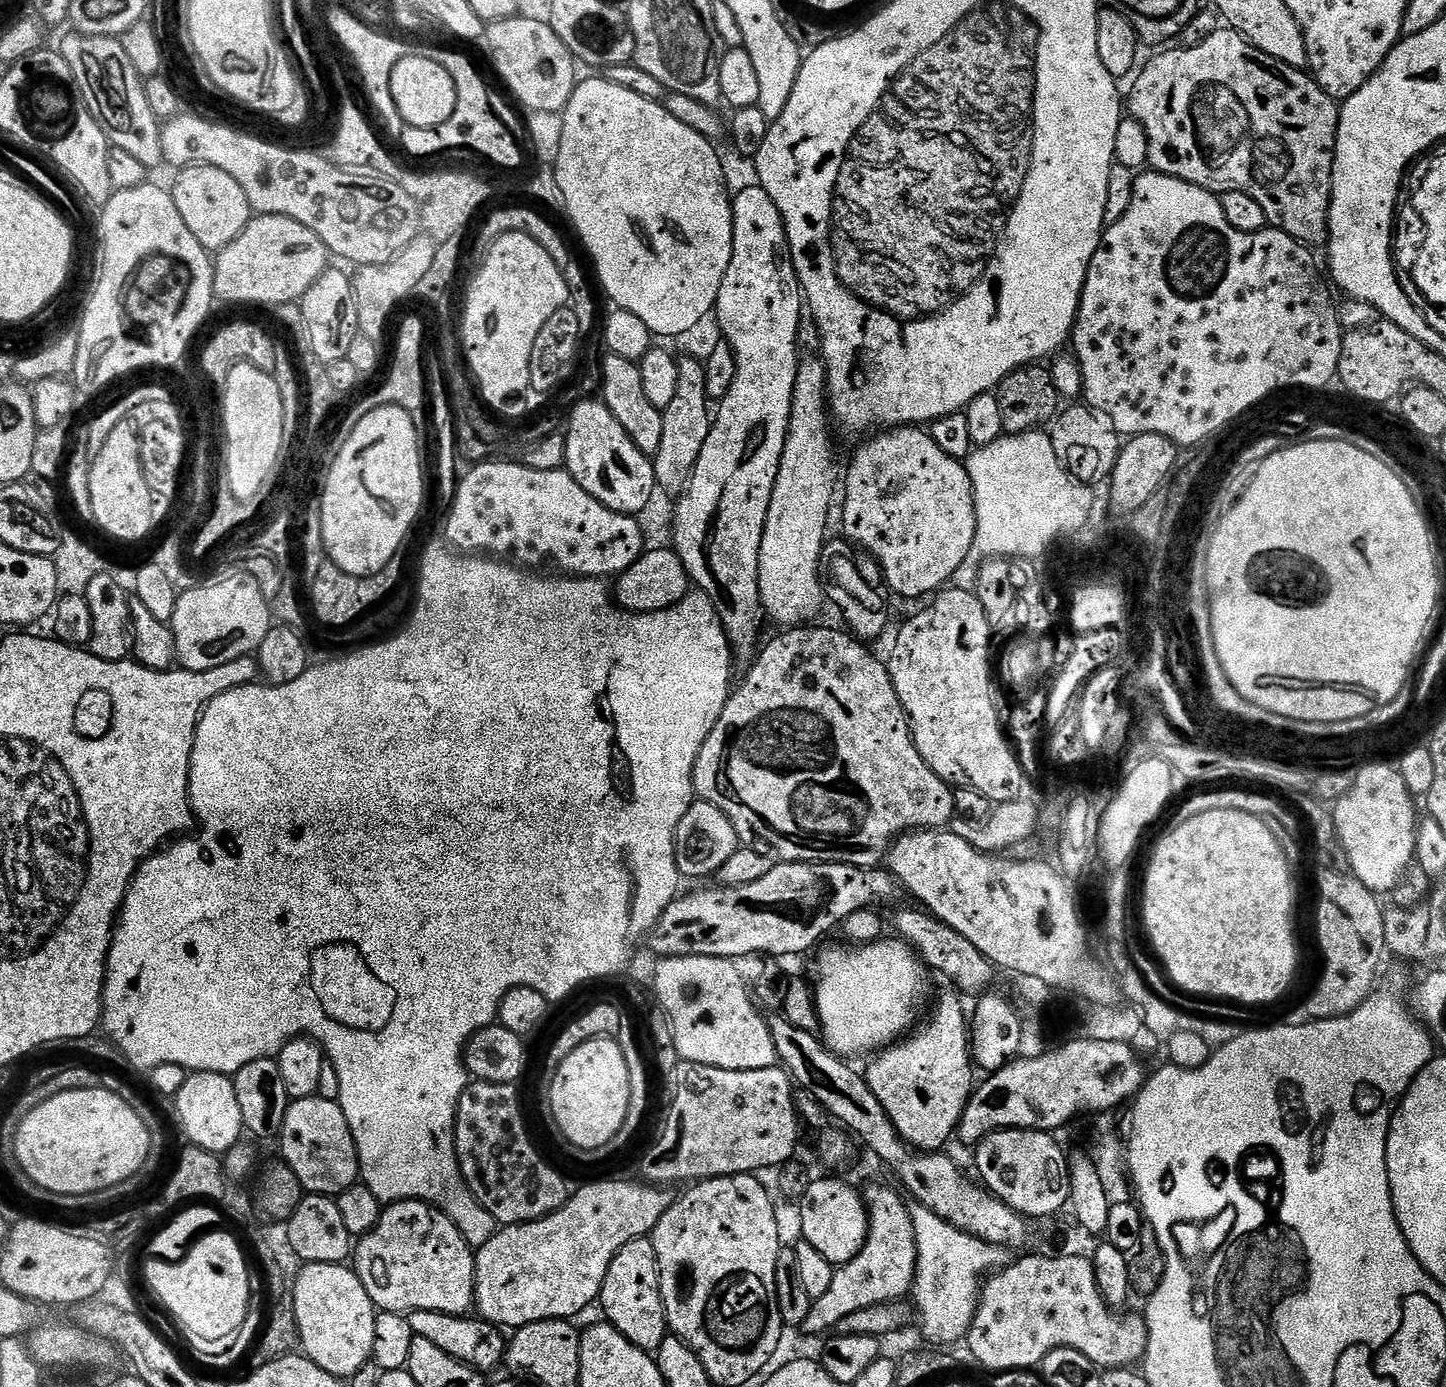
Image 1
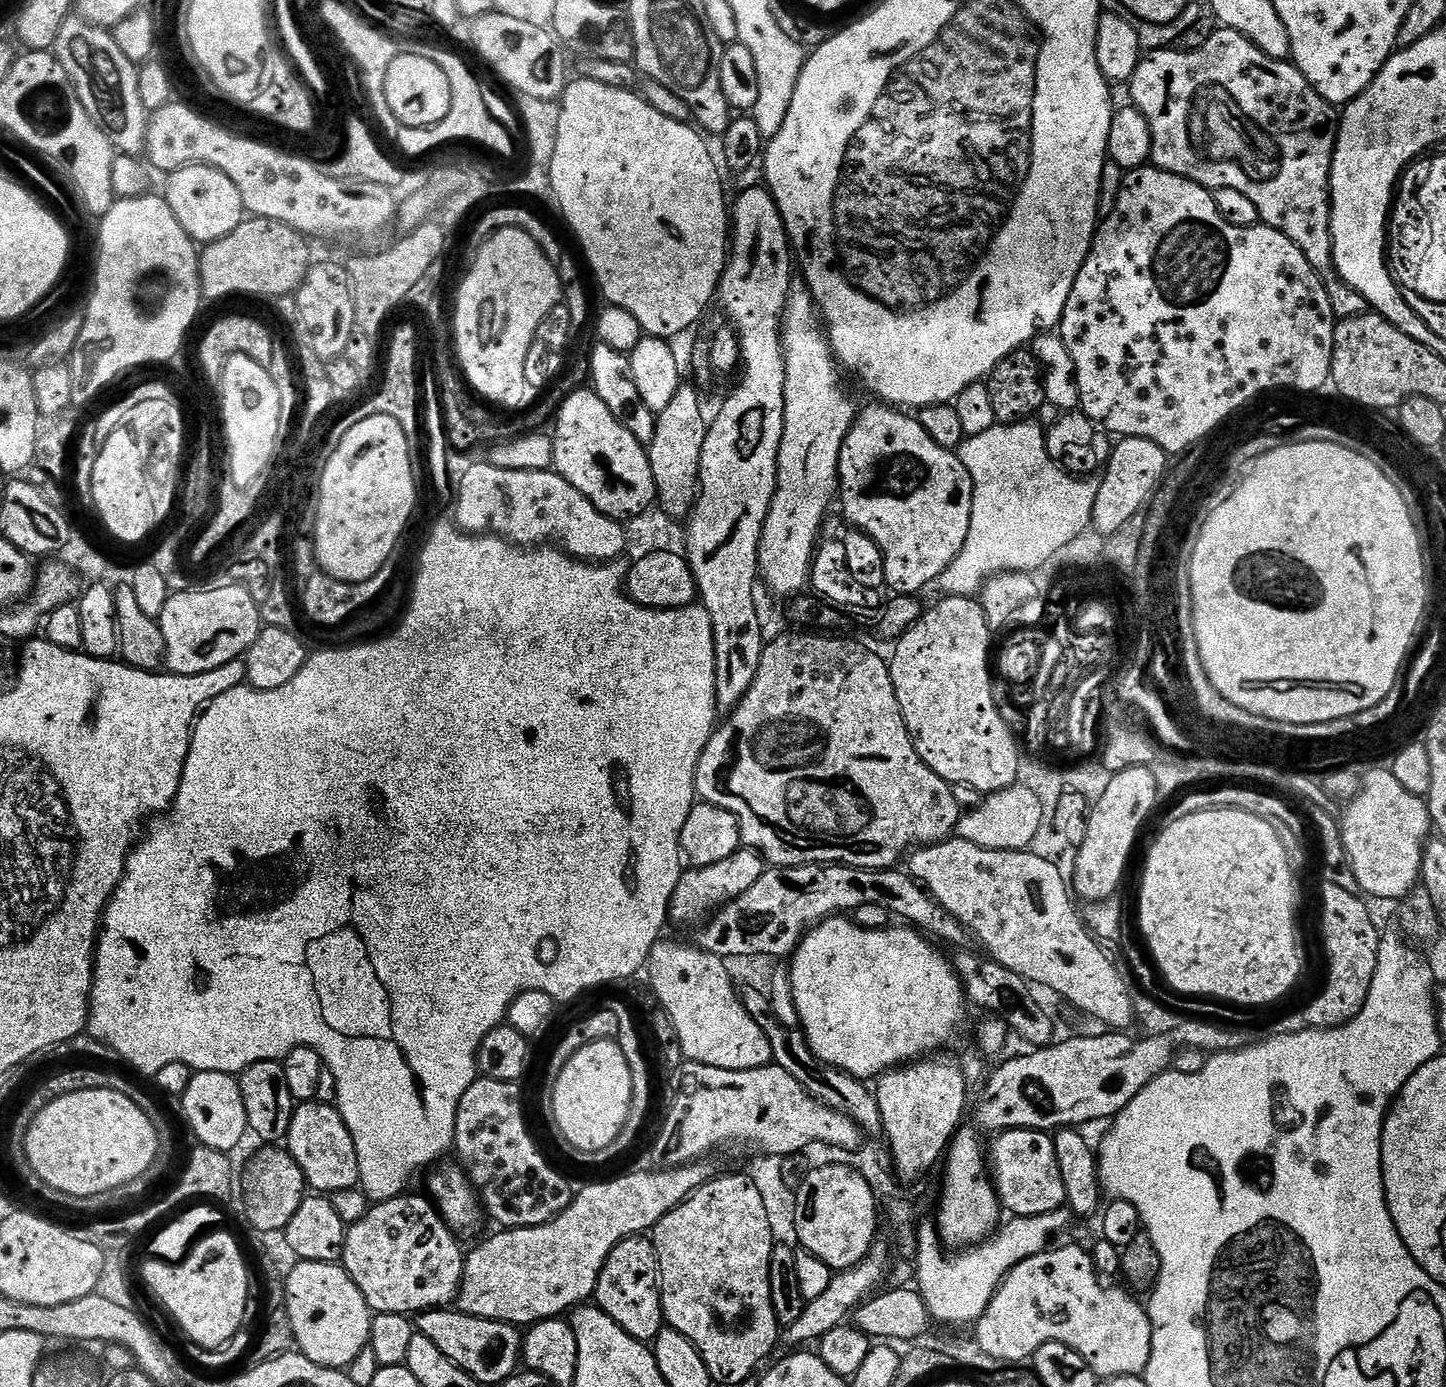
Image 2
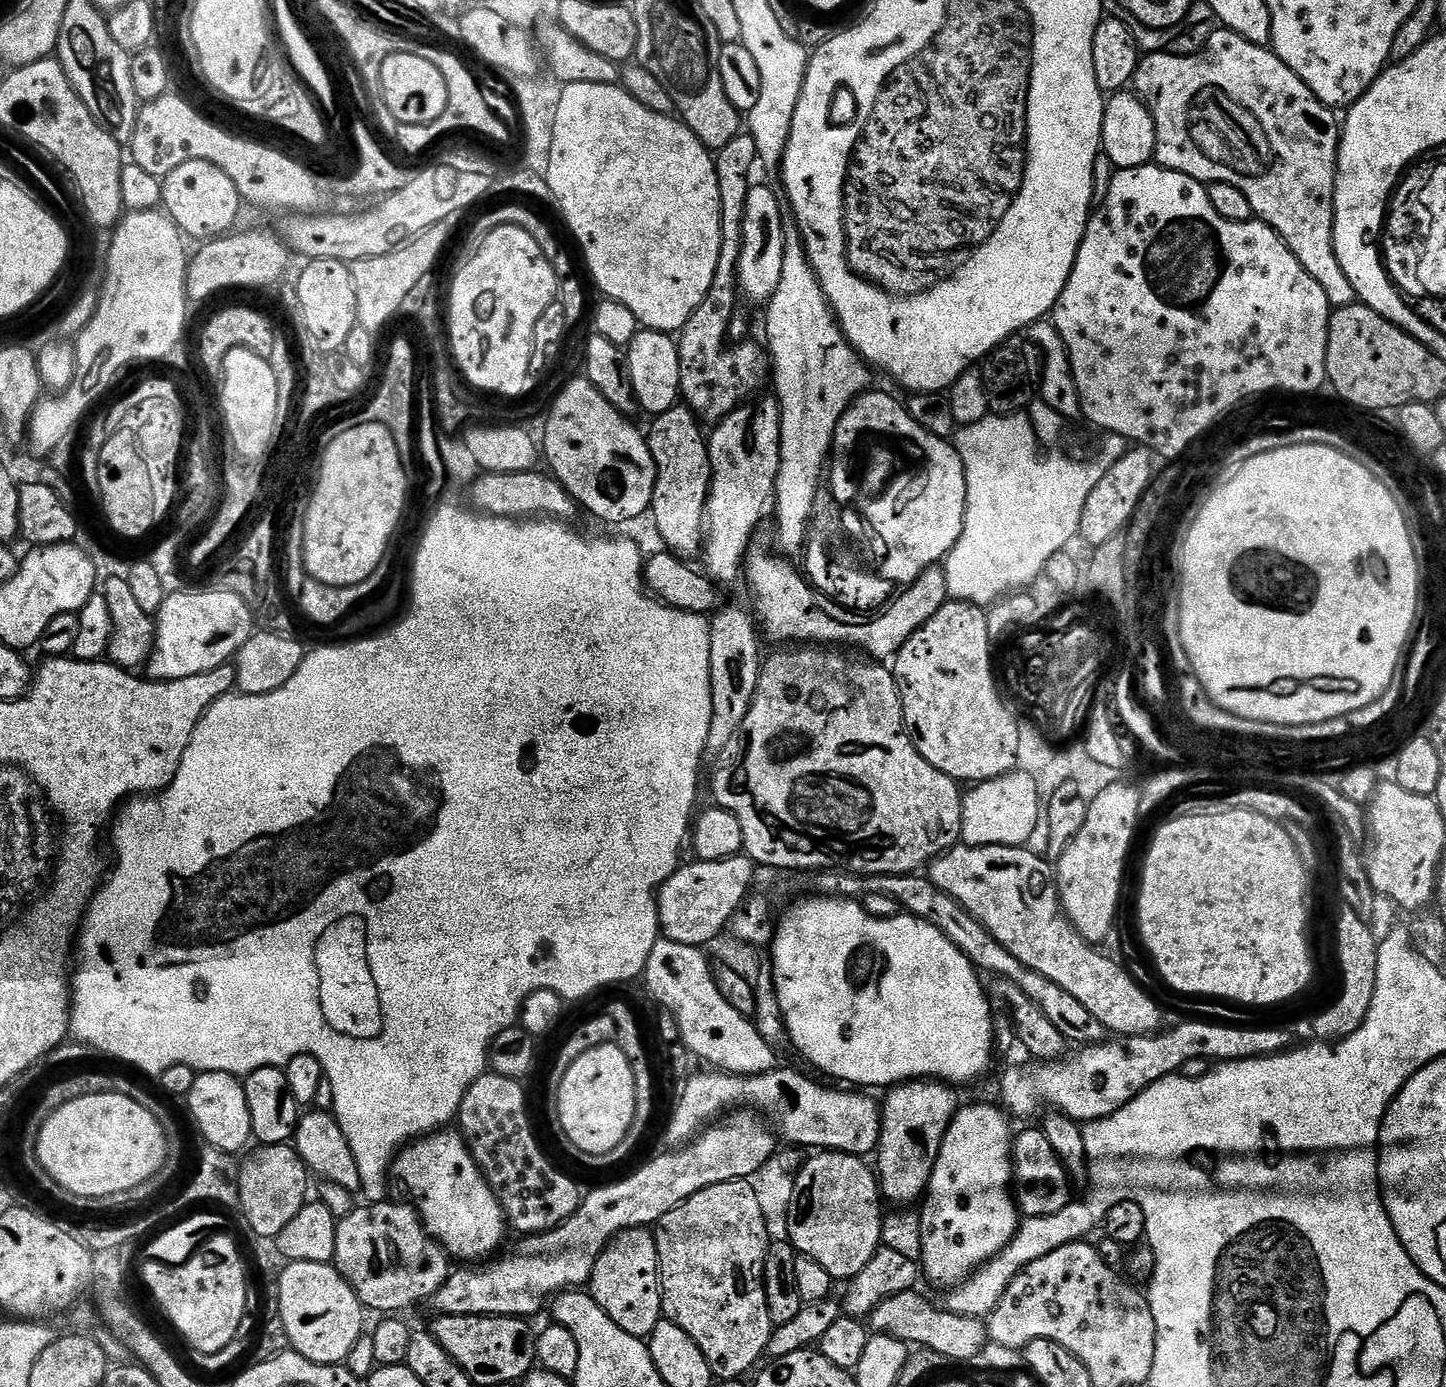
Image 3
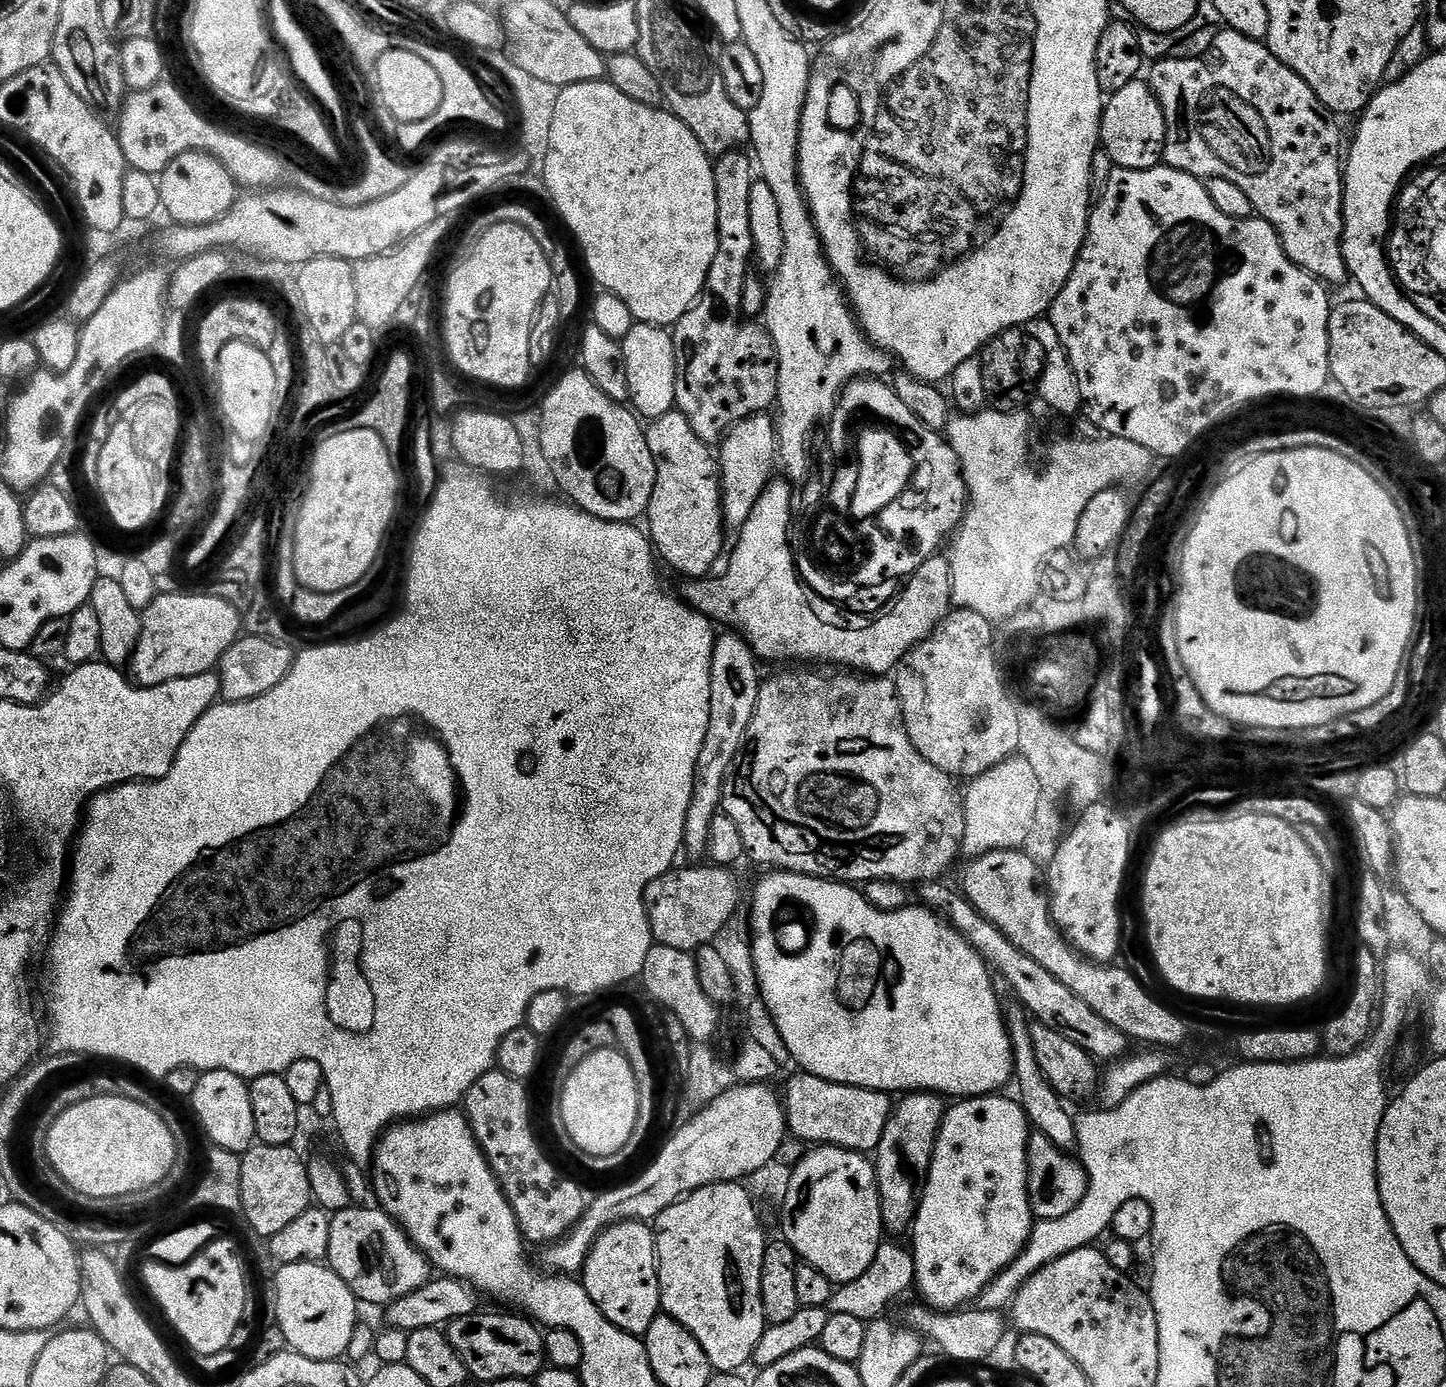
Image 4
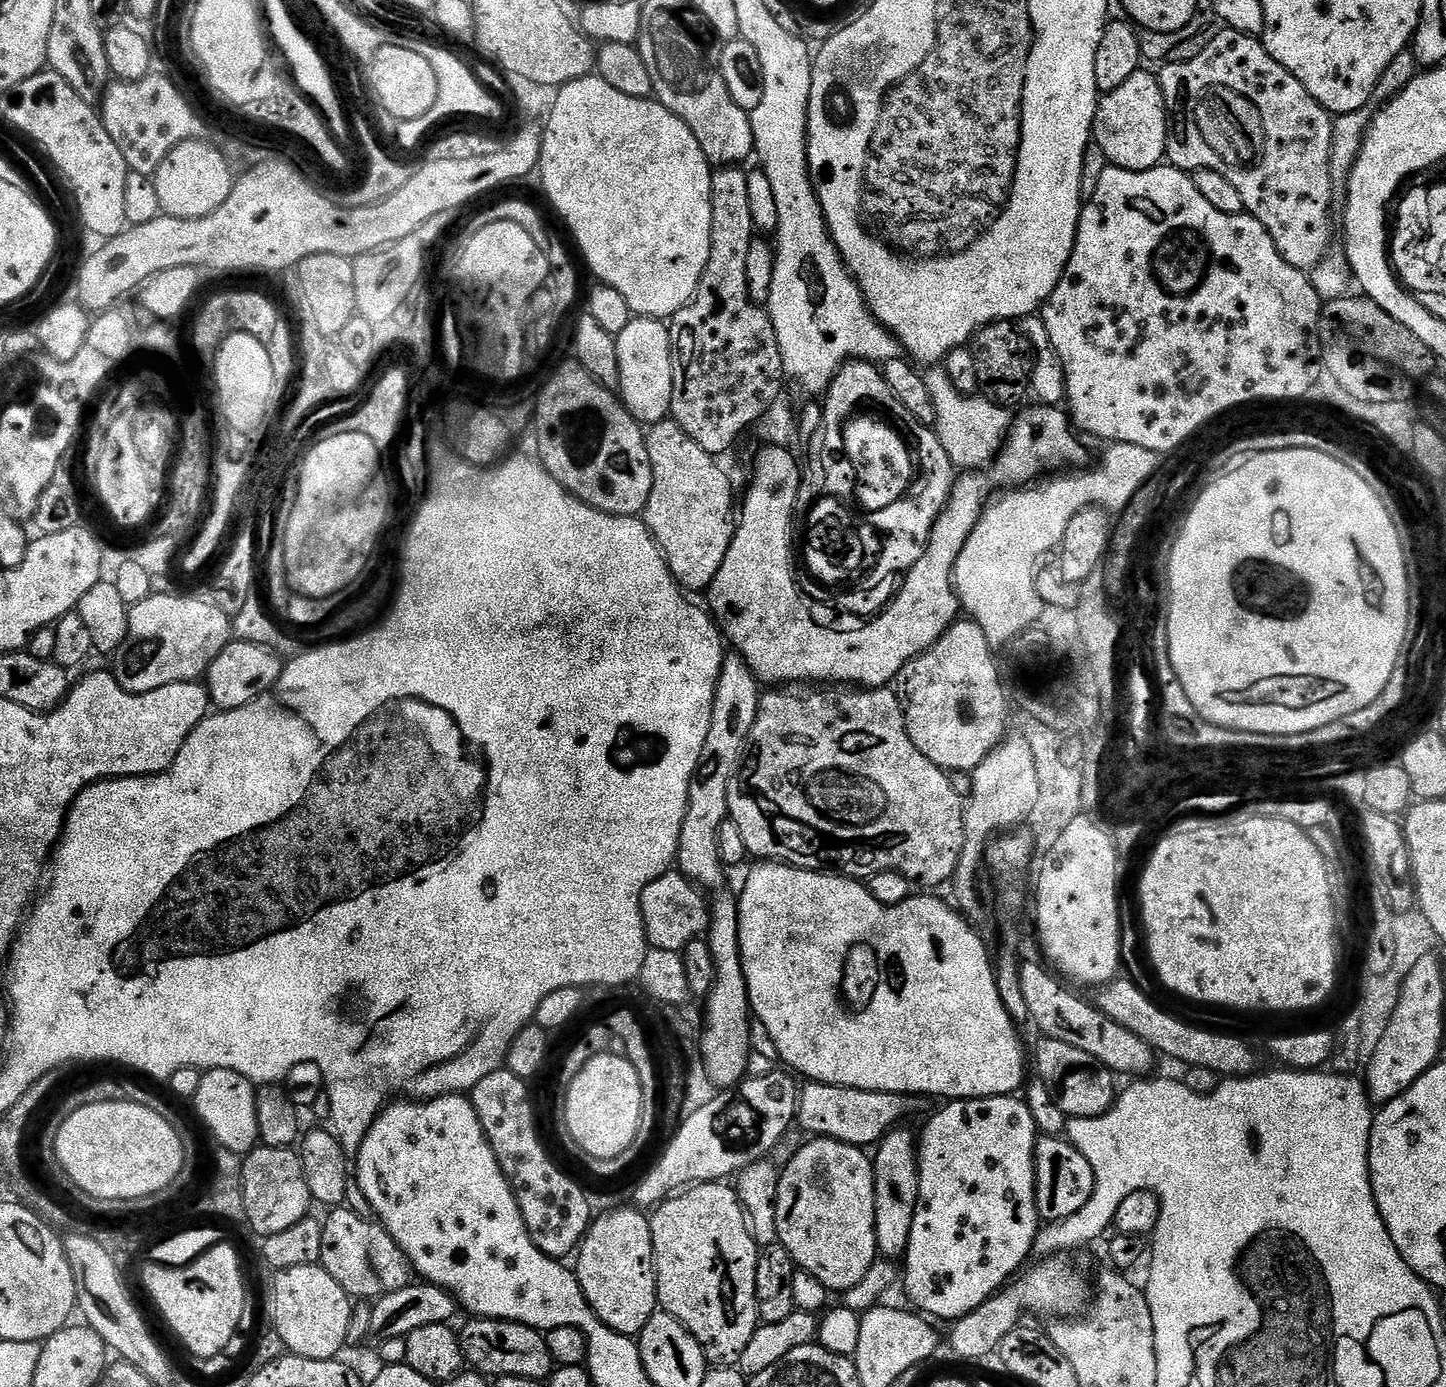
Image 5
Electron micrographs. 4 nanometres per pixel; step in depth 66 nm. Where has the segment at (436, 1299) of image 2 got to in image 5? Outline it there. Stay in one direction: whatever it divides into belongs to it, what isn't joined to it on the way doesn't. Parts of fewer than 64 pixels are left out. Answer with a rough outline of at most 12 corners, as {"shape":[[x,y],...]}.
{"shape":[[348,1206],[322,1220],[319,1265],[372,1302],[413,1279],[383,1224]]}

